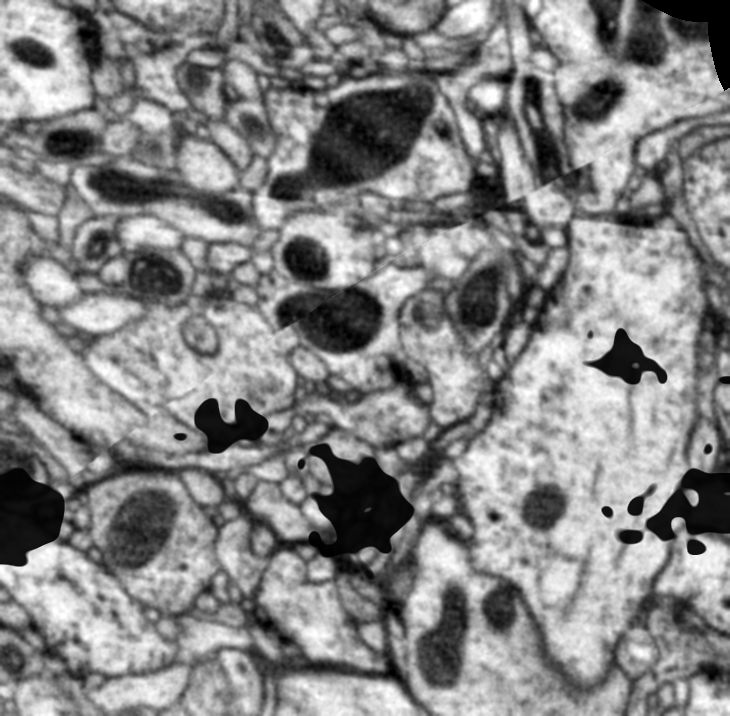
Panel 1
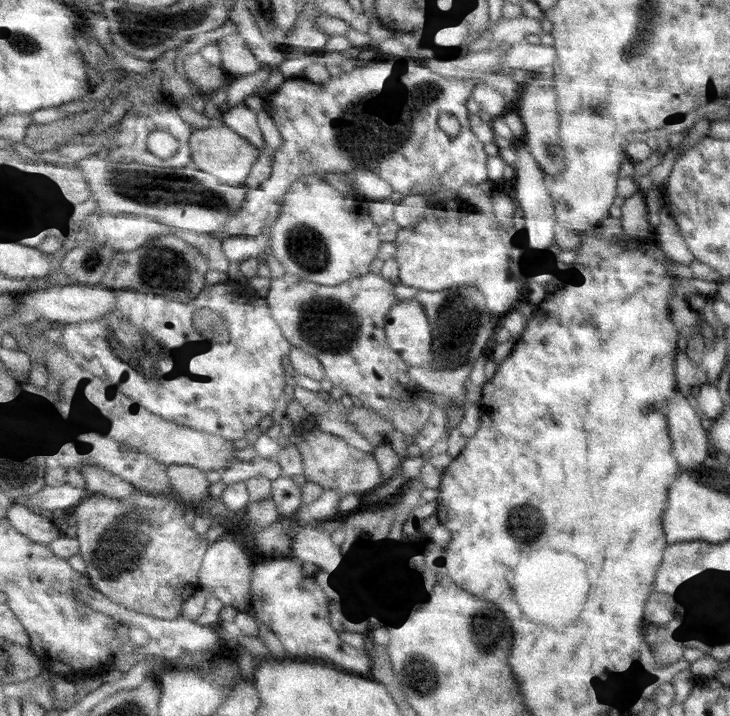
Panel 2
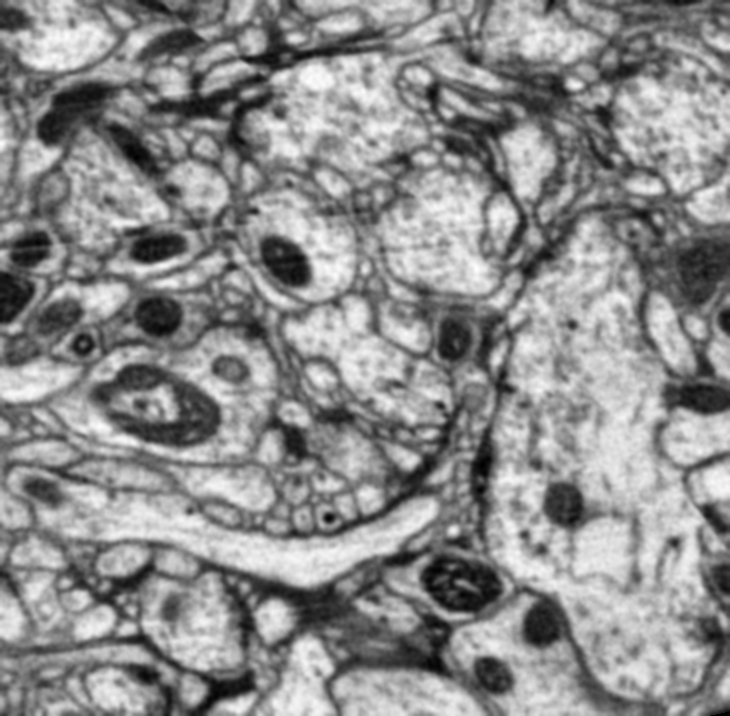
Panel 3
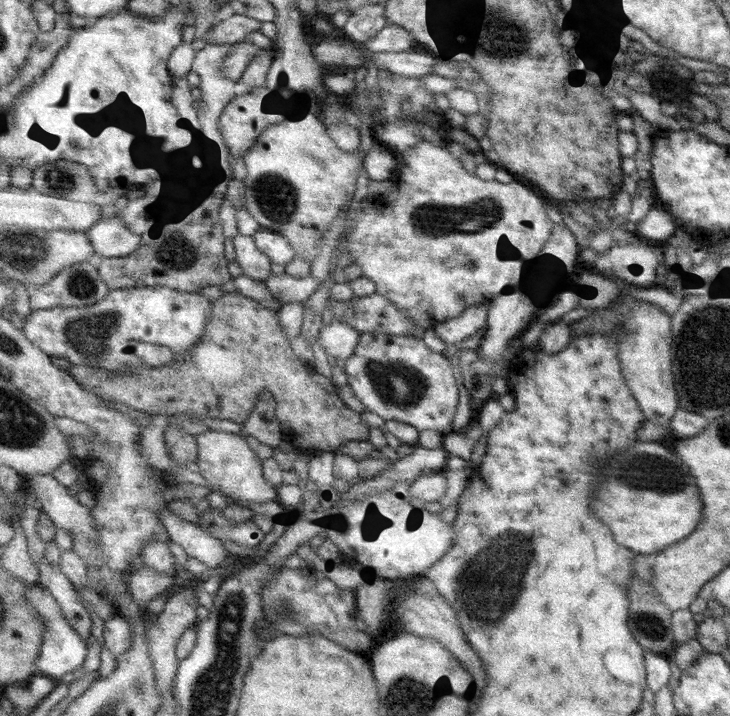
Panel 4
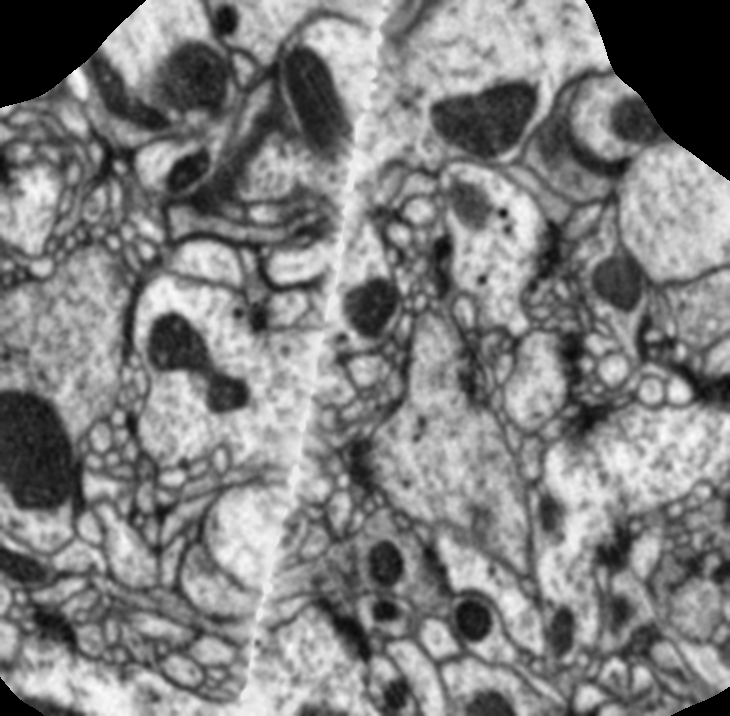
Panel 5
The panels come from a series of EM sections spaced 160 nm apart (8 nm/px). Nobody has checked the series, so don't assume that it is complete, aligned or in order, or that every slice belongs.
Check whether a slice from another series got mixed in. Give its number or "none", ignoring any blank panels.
none

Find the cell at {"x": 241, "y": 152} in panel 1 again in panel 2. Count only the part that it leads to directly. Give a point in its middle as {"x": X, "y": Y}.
{"x": 242, "y": 119}

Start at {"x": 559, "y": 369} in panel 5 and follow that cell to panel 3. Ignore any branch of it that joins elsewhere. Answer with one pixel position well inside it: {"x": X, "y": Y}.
{"x": 250, "y": 486}

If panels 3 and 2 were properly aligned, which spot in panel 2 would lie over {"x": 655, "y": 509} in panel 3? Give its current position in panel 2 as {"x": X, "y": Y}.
{"x": 610, "y": 557}

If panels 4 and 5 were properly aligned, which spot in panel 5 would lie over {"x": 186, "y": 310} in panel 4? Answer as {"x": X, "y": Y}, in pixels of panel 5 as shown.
{"x": 429, "y": 525}

